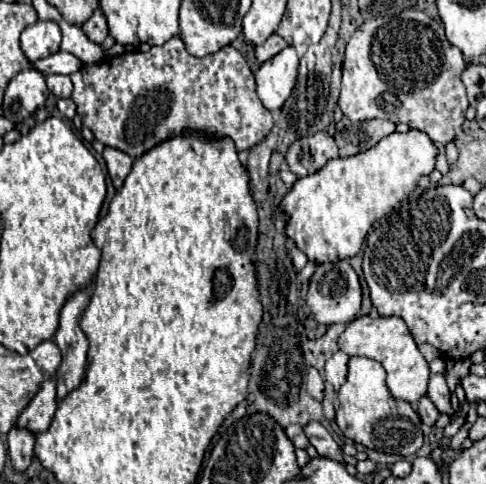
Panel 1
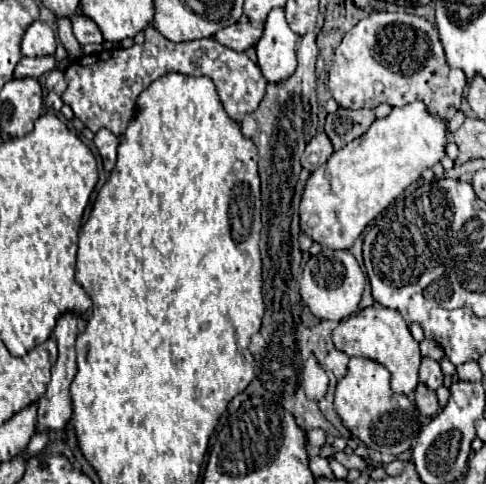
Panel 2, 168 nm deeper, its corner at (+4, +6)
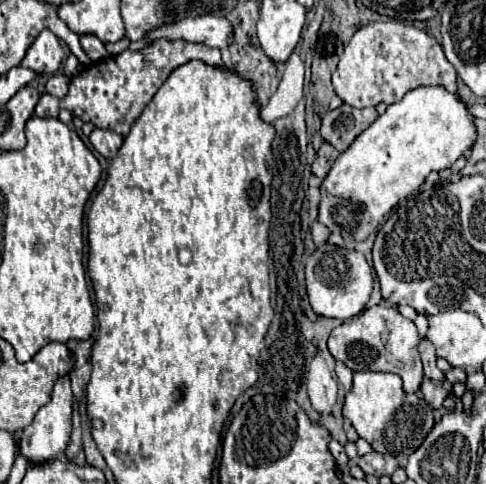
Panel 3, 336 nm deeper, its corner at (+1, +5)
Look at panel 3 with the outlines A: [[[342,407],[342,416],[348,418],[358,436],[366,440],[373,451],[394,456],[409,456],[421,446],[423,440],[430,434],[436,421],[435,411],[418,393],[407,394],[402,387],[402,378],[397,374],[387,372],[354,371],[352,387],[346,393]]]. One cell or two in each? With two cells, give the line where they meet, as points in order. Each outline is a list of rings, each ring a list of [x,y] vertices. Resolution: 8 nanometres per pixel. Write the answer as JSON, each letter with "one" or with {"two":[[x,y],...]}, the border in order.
{"A":"one"}

